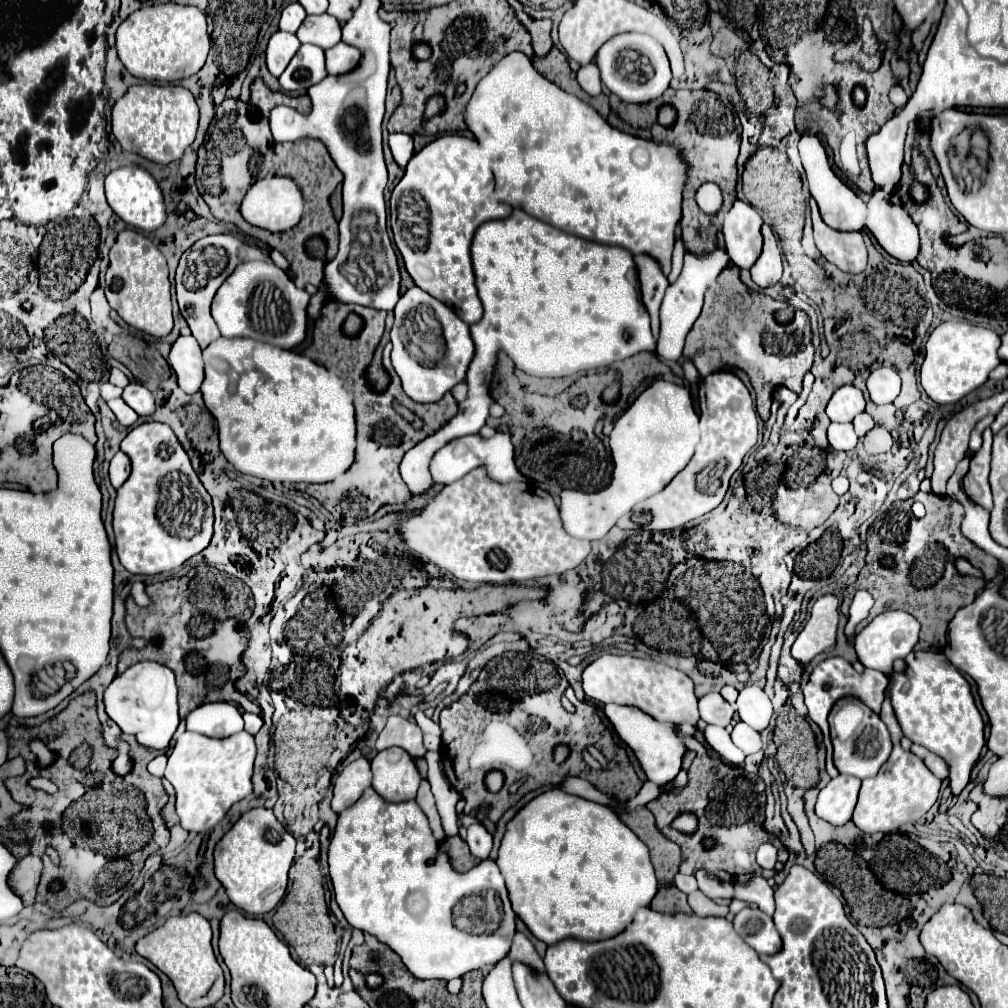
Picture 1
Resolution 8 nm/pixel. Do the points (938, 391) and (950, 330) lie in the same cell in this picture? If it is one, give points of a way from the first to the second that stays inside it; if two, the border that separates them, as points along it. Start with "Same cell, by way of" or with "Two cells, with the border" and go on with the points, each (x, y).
Same cell, by way of (947, 361)

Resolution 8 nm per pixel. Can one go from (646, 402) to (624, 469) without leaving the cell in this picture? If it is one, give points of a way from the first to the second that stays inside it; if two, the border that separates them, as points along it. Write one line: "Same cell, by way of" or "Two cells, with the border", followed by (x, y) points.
Same cell, by way of (644, 436)

